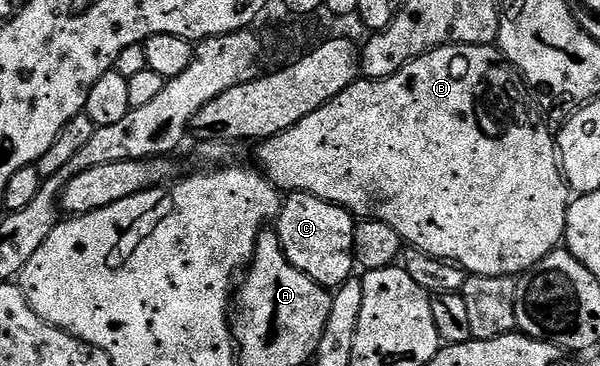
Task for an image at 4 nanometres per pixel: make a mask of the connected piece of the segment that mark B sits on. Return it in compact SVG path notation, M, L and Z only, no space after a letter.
M442 45L439 49L430 49L425 55L413 59L401 71L383 81L360 79L337 99L325 103L313 115L305 115L301 123L289 127L284 133L270 137L268 141L258 142L258 168L264 177L280 191L308 193L325 199L342 209L349 210L359 219L384 221L401 235L401 239L412 249L419 249L443 261L451 261L467 270L471 275L493 275L494 277L515 277L527 272L545 255L560 248L567 235L567 206L569 204L569 186L559 164L557 141L547 130L545 122L539 118L537 110L531 106L532 94L520 72L499 52L495 45Z

